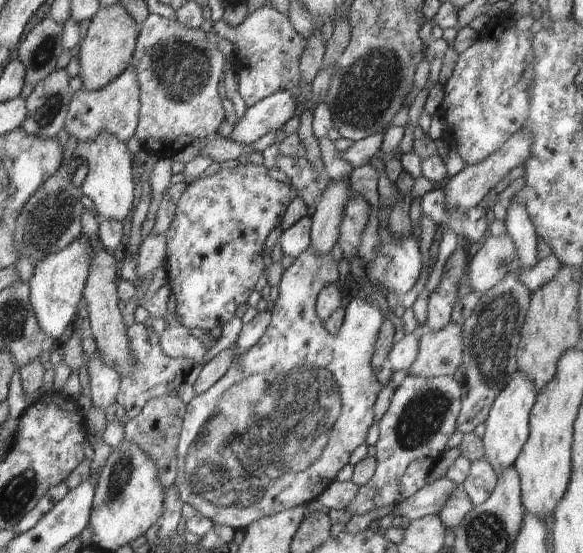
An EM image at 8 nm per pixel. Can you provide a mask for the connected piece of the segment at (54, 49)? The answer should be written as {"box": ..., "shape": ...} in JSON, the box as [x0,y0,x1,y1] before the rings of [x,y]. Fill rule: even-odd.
{"box":[16,18,64,85],"shape":[[[44,18],[26,35],[26,39],[20,43],[16,57],[26,69],[24,83],[36,85],[46,75],[50,75],[55,69],[56,61],[64,50],[62,39],[64,23]]]}

